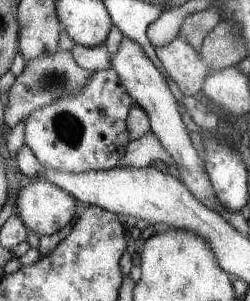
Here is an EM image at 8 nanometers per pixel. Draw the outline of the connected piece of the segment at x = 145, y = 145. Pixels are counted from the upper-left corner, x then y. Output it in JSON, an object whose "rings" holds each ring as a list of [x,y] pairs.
{"rings":[[[148,131],[142,137],[126,144],[123,156],[119,157],[114,167],[138,169],[148,166],[150,161],[156,161],[156,159],[160,159],[167,166],[176,168],[176,162],[169,153],[166,153],[159,139]]]}

